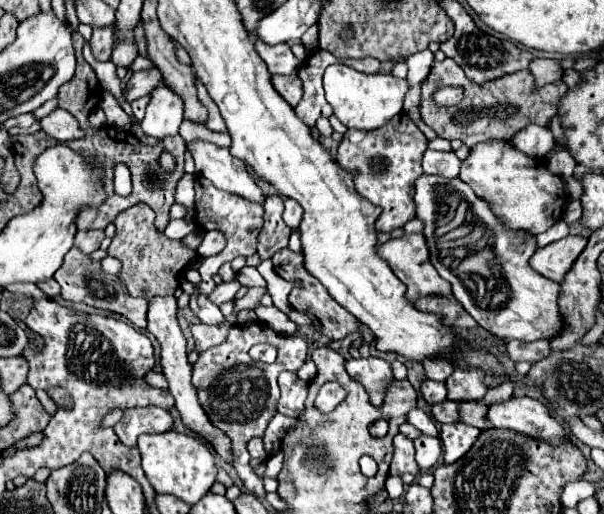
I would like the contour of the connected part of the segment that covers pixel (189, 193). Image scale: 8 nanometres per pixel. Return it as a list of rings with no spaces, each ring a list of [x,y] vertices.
[[[186,173],[176,185],[176,203],[186,207],[184,221],[194,221],[194,175]]]

